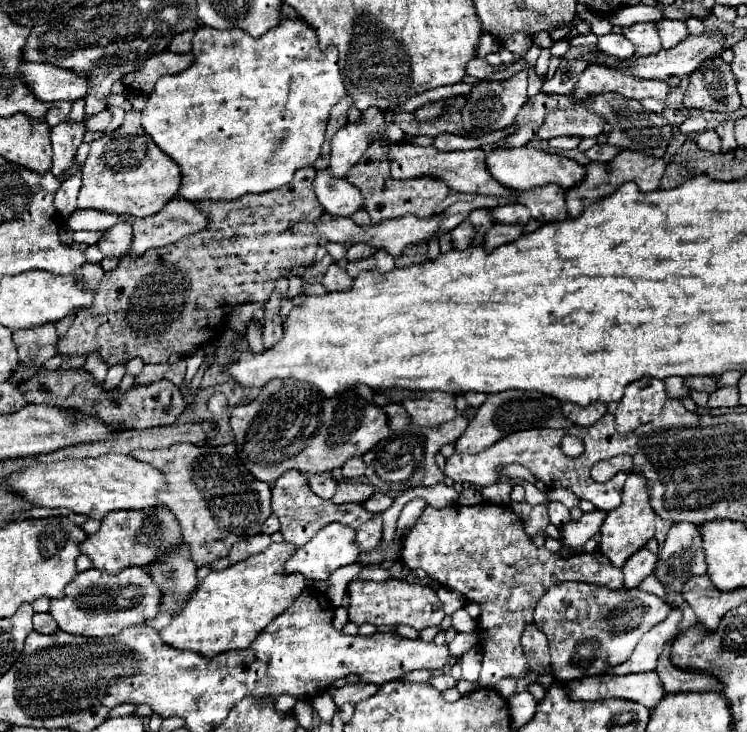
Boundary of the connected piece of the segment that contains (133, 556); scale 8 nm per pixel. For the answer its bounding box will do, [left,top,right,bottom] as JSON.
[80,506,182,574]

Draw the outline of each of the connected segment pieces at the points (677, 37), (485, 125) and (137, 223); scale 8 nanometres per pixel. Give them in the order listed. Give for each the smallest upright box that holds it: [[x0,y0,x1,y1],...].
[[656,18,688,48],[462,70,528,138],[130,196,208,256]]

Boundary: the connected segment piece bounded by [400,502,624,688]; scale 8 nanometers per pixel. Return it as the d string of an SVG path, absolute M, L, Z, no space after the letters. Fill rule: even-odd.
M480 502L476 506L446 506L440 510L428 506L402 544L400 558L410 570L426 570L442 586L480 604L478 628L486 632L486 638L480 642L484 658L478 684L482 688L492 688L502 678L518 680L530 672L520 636L524 626L532 622L536 602L554 582L576 580L610 590L624 588L622 572L598 550L562 558L530 542L532 538L524 532L520 516L510 506Z

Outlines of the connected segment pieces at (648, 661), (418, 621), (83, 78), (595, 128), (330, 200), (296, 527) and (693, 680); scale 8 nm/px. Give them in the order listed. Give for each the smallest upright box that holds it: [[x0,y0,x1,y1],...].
[[610,608,682,674],[348,578,444,636],[22,64,88,102],[538,102,604,140],[314,170,364,216],[272,470,374,548],[658,648,722,694]]

